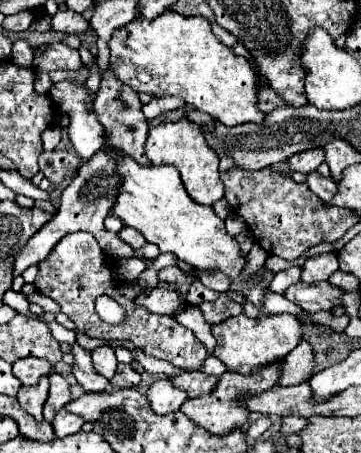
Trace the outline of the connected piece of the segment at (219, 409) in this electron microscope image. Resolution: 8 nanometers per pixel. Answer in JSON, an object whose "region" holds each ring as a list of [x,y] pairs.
{"region":[[[280,359],[280,363],[274,363],[272,367],[260,367],[260,371],[252,371],[252,375],[240,375],[240,373],[226,371],[224,375],[220,375],[220,381],[218,381],[214,393],[188,399],[180,407],[180,411],[184,411],[200,427],[206,427],[212,435],[226,435],[228,431],[242,427],[250,415],[250,411],[244,409],[244,403],[240,403],[236,399],[244,393],[260,393],[260,391],[274,387],[282,375],[282,363],[284,363],[284,359]]]}

